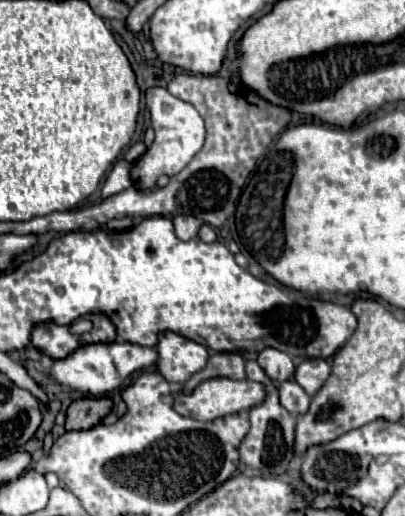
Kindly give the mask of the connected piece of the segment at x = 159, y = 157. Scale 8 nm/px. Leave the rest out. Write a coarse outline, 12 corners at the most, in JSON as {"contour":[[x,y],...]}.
{"contour":[[164,87],[146,91],[156,139],[134,163],[154,189],[180,173],[204,143],[204,121]]}

